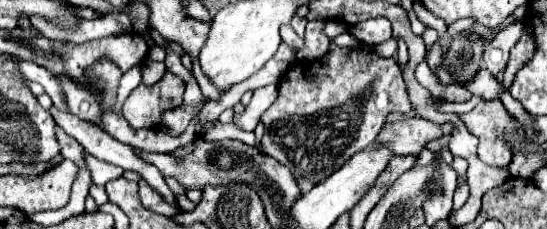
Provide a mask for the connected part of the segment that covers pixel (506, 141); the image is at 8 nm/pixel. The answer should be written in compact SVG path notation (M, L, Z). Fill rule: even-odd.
M496 98L480 102L468 114L460 114L460 120L466 124L468 132L472 132L478 138L478 156L480 156L480 160L490 164L490 166L496 166L496 168L504 168L504 166L510 164L512 154L514 154L512 150L518 144L530 142L528 136L526 136L526 128L520 124L520 120L516 116L512 116L504 108L504 104Z

